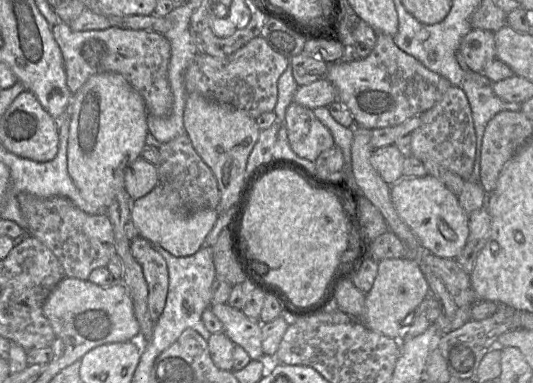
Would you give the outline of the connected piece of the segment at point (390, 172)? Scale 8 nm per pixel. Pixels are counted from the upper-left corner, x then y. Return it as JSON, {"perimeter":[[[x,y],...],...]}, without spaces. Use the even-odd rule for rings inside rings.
{"perimeter":[[[392,144],[375,149],[370,157],[370,162],[383,181],[392,185],[403,178],[405,157],[405,150],[401,150]]]}

